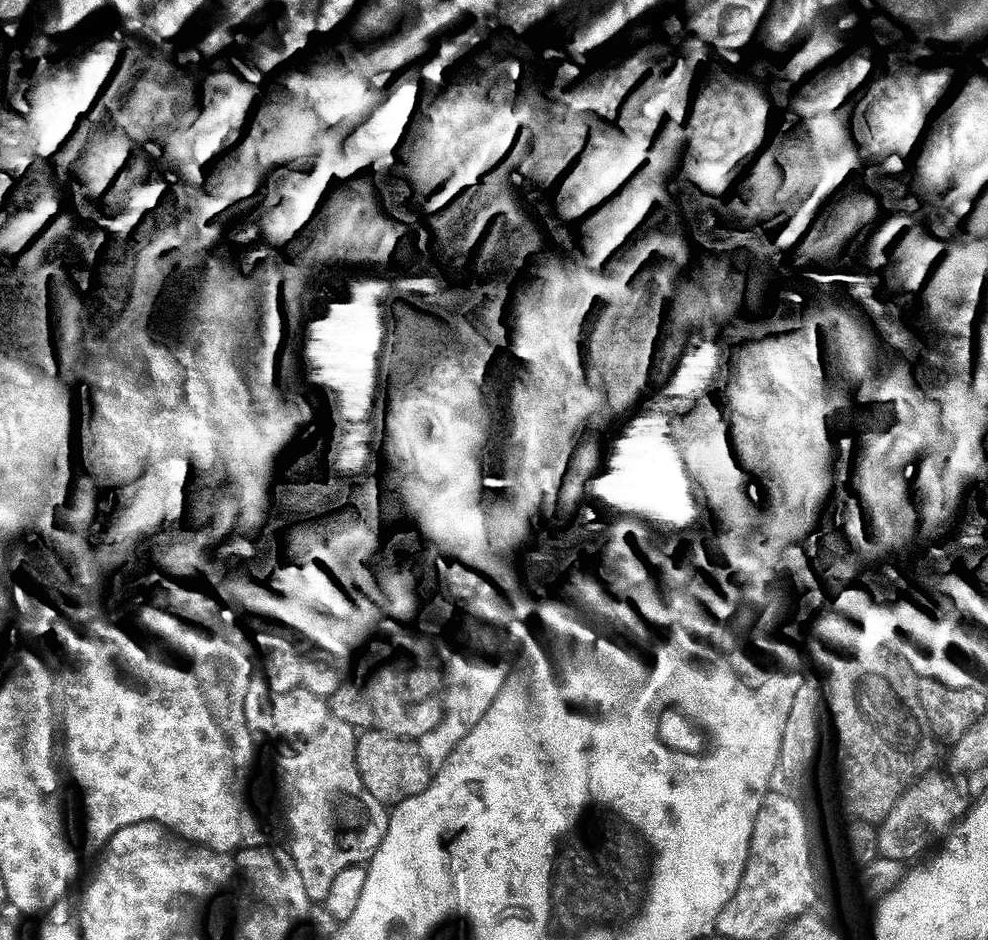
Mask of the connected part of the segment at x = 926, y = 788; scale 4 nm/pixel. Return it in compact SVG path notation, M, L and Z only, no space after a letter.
M931 770L912 781L901 792L894 804L890 806L884 819L879 821L876 830L876 847L879 855L885 860L899 862L916 852L916 843L927 832L947 829L958 817L970 807L968 780L963 775L947 776L939 770Z

